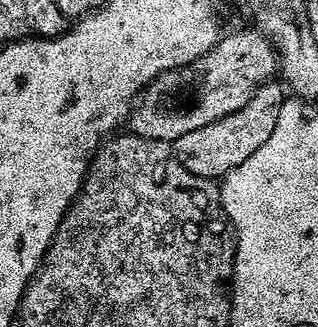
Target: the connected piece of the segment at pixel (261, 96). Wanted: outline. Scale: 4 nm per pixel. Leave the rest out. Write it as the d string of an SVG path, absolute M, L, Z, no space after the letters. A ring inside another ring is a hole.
M269 81L262 84L252 94L250 101L246 101L246 105L242 105L234 113L210 121L208 125L202 125L202 129L190 129L190 133L182 133L182 137L174 141L178 161L182 161L182 165L186 165L190 173L198 173L198 177L213 181L223 180L235 167L242 165L242 161L246 161L246 157L250 157L254 149L262 149L270 133L274 133L274 125L278 125L278 113L285 98L285 88L279 82Z

